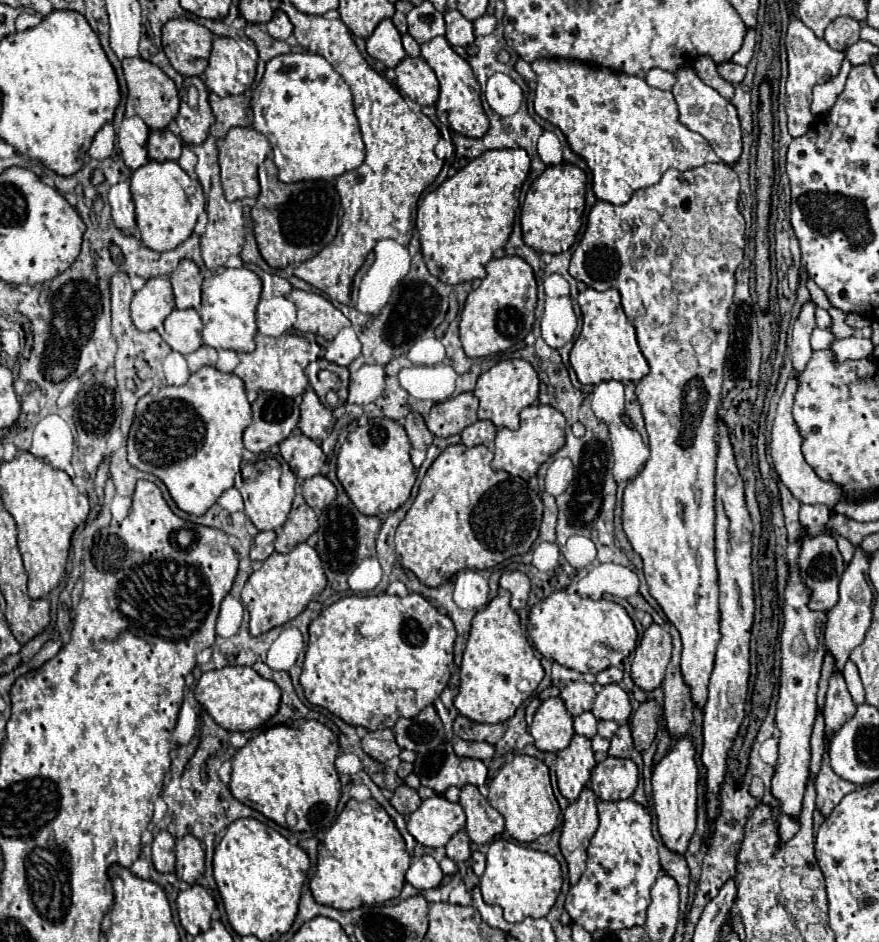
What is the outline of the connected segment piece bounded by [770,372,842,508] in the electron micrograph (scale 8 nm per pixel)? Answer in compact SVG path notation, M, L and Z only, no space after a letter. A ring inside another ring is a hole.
M792 372L790 378L788 378L788 384L786 384L786 390L784 390L784 394L782 394L782 398L778 402L778 410L776 410L776 418L774 418L774 428L772 428L770 454L772 454L772 460L774 460L774 468L778 472L778 478L786 484L786 488L792 492L792 496L796 496L796 500L800 504L826 504L826 506L832 508L836 502L842 500L840 486L836 486L832 482L826 482L826 480L820 480L816 476L816 472L812 470L812 466L804 460L804 456L800 452L802 438L800 438L798 426L796 426L796 422L792 418L792 402L794 402L796 386L798 386L798 378Z

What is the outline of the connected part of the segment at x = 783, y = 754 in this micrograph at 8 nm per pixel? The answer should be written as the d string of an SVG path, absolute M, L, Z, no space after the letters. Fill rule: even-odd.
M792 572L786 586L784 602L784 626L780 634L782 650L782 674L780 674L780 698L776 702L776 728L780 730L778 738L778 762L772 776L772 796L780 804L780 812L800 820L804 788L808 782L808 764L810 764L810 734L816 718L816 692L820 680L820 668L824 660L824 612L812 612L808 604L810 590L800 582L798 572Z

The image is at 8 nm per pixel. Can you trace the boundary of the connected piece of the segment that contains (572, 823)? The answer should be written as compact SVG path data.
M588 786L580 794L580 798L574 800L564 810L560 850L568 862L568 874L570 874L572 886L580 880L580 876L586 868L586 848L588 848L590 838L594 836L596 828L598 828L596 794Z

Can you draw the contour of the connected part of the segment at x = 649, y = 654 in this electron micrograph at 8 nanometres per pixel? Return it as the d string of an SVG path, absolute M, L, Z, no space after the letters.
M652 624L644 632L644 638L634 652L634 662L630 672L634 684L644 692L652 692L658 686L662 686L670 654L672 654L670 634L662 626Z

